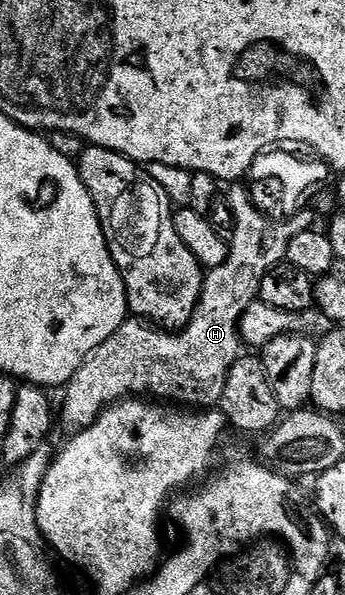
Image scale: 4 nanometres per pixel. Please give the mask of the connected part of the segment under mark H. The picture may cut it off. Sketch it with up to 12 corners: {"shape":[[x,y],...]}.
{"shape":[[240,185],[228,256],[191,321],[129,317],[63,388],[84,431],[149,391],[219,404],[240,318],[316,215],[273,221]]}

